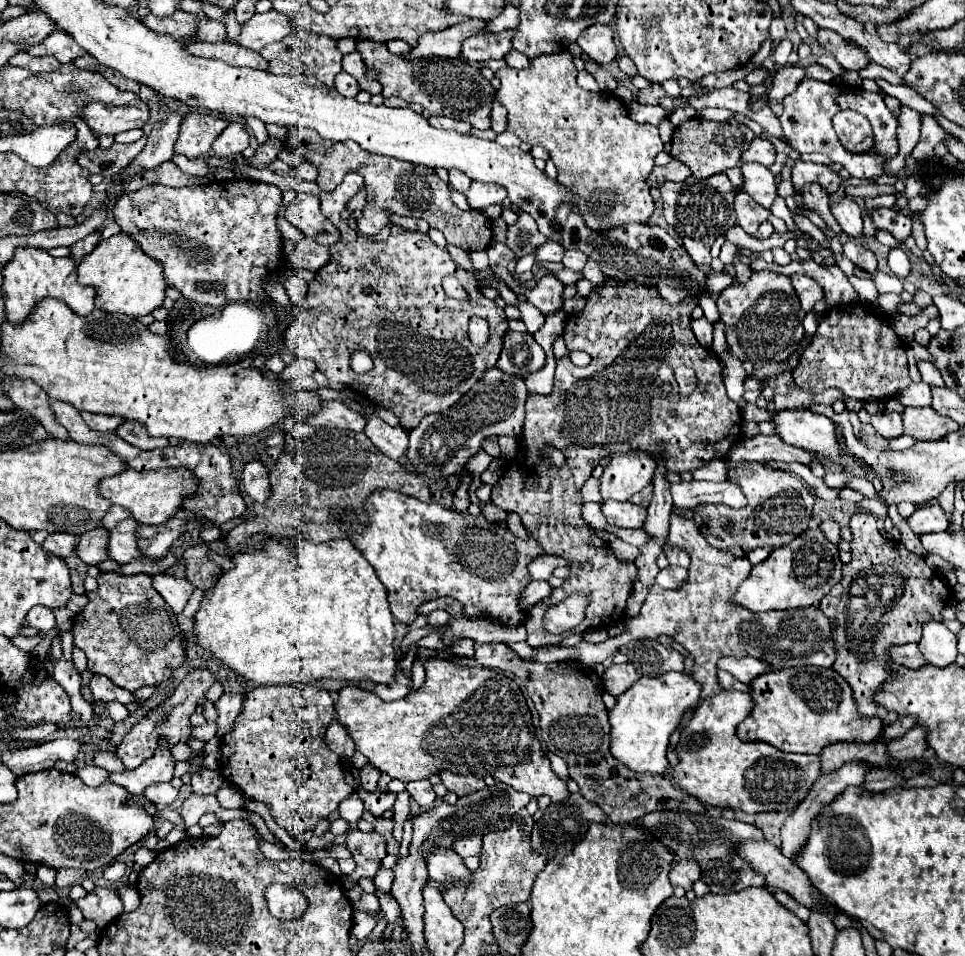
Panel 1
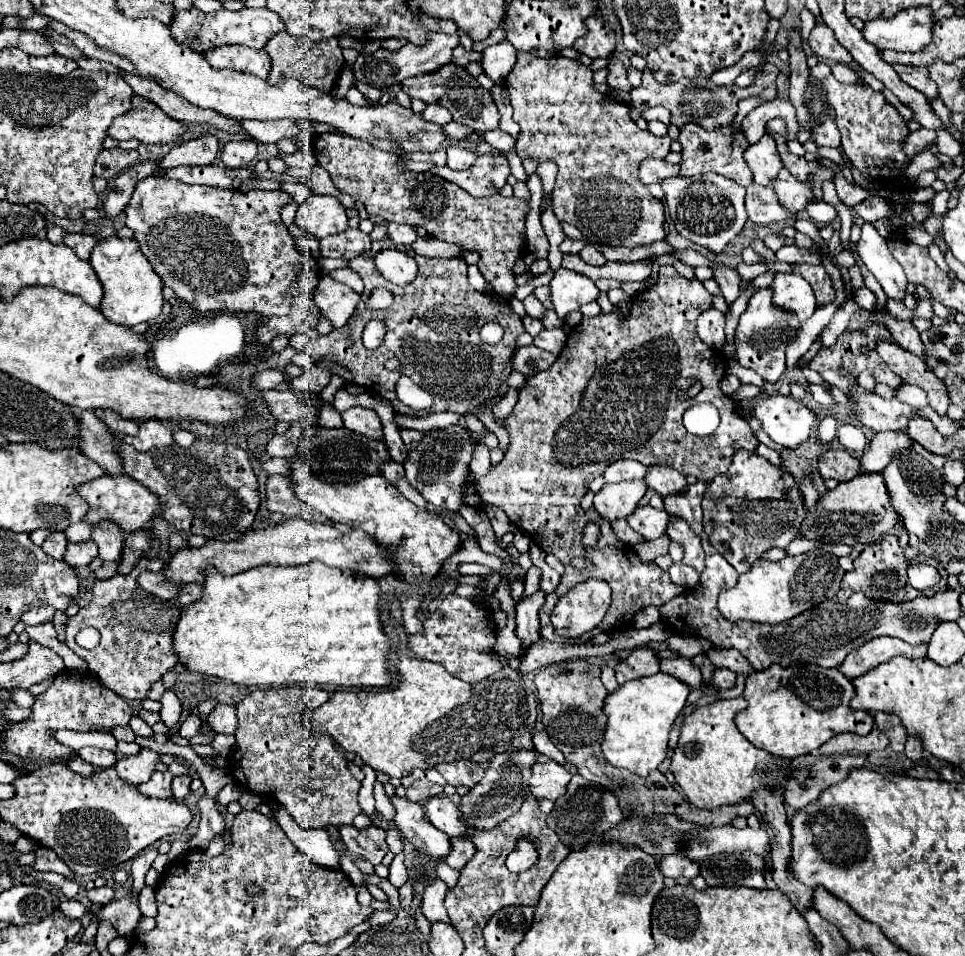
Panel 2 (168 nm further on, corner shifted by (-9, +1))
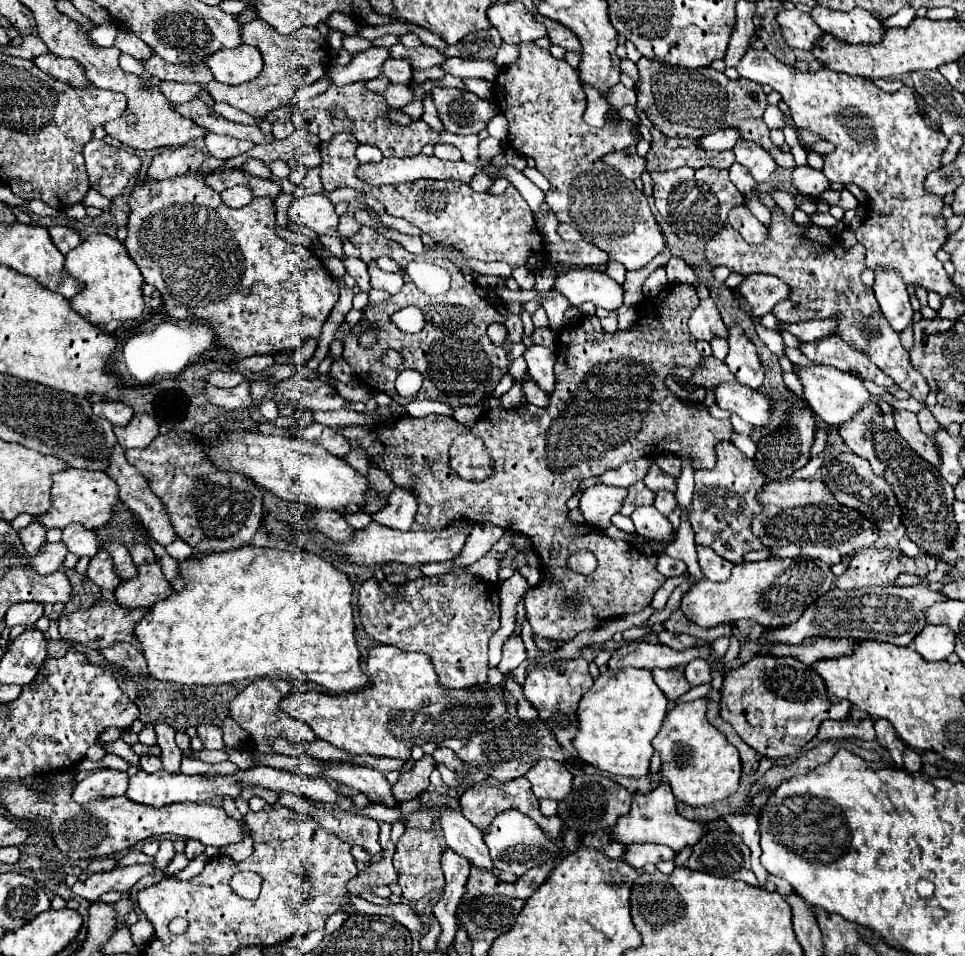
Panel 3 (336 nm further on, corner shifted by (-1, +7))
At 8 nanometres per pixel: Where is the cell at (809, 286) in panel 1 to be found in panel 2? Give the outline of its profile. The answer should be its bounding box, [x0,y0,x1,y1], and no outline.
[773,273,815,321]

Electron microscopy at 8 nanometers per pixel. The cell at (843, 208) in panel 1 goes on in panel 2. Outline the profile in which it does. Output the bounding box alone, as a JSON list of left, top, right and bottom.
[855,223,907,299]

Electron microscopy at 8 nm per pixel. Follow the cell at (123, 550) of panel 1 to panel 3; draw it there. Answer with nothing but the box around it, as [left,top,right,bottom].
[61,525,99,557]

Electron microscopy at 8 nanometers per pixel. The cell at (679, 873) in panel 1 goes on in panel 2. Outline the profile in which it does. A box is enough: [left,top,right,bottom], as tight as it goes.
[659,855,699,879]

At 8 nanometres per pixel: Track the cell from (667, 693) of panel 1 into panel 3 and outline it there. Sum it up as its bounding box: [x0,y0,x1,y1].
[573,669,667,779]

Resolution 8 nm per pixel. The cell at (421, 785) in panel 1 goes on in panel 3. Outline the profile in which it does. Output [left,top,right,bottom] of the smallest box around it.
[435,805,495,871]

